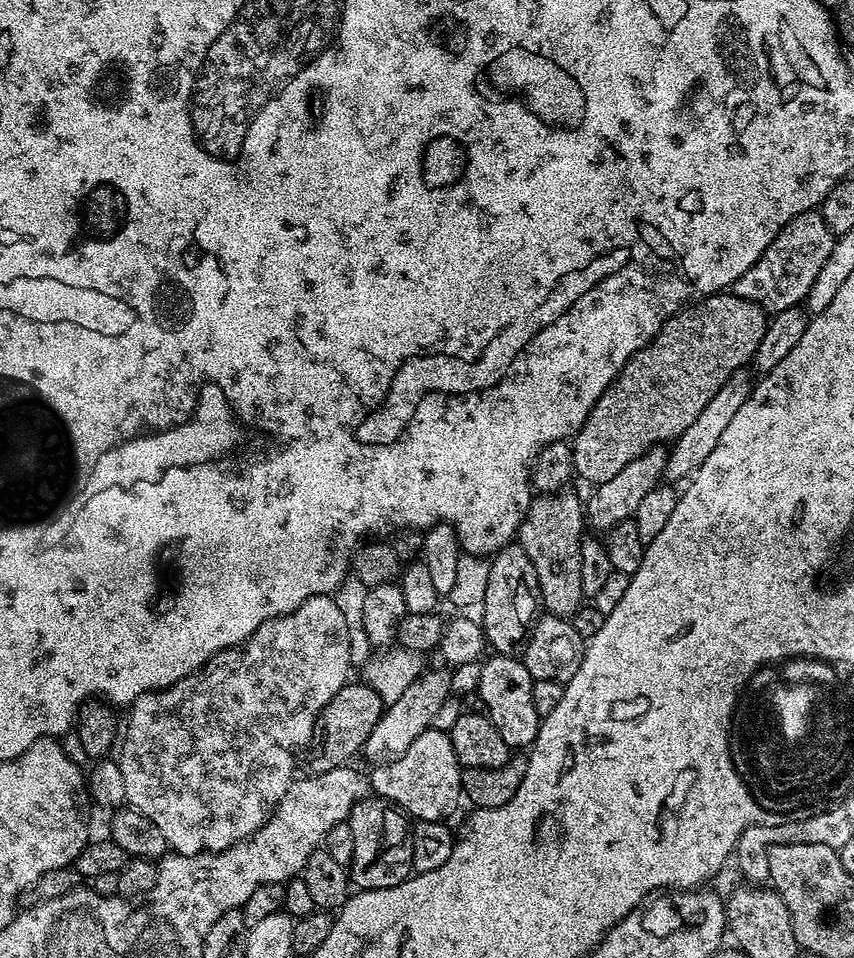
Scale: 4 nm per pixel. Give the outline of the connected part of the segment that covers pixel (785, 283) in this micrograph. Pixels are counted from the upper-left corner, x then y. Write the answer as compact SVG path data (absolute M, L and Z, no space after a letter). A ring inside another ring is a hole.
M819 211L798 214L786 226L782 226L778 238L774 238L774 242L766 246L762 258L758 258L758 262L754 262L754 266L750 266L750 270L746 270L746 274L736 280L734 291L737 296L760 305L769 314L803 305L807 301L810 286L814 286L814 278L818 278L818 270L822 270L822 265L825 264L826 258L830 258L830 250L834 250L835 245L836 236L830 226L826 226Z

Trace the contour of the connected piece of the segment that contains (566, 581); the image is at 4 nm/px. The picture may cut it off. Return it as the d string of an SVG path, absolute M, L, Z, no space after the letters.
M572 490L537 495L520 523L518 542L526 554L530 554L530 562L534 562L538 596L551 615L568 618L581 607L583 600L580 599L584 596L584 548L580 543L584 540L584 528L586 529L586 508Z

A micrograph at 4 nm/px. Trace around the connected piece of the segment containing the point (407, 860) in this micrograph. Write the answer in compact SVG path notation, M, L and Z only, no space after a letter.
M369 794L352 807L346 823L350 826L350 834L354 834L350 880L357 889L398 886L413 875L412 842L406 838L410 832L410 820L397 805L390 804L375 794Z

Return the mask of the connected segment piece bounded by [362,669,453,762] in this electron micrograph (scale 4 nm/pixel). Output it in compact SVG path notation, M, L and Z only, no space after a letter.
M427 669L402 692L398 702L385 707L382 718L370 730L370 738L366 738L364 743L363 759L372 760L371 762L384 762L389 758L401 756L427 728L431 727L431 722L437 716L437 711L441 709L442 704L448 697L451 697L452 690L452 672L447 670Z

